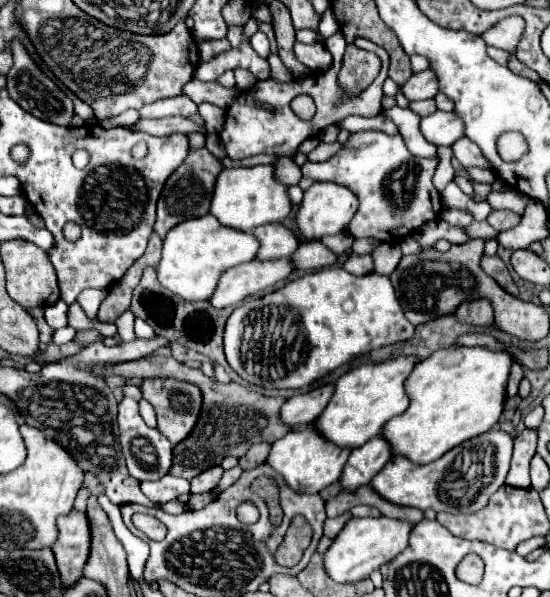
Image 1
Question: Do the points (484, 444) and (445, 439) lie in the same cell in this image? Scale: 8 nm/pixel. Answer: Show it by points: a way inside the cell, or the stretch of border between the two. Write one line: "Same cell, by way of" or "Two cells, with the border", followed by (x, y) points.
Two cells, with the border (393, 457), (401, 456), (414, 464), (426, 465), (434, 462), (440, 456), (444, 456), (446, 452), (455, 448), (458, 444), (471, 440), (496, 427)

